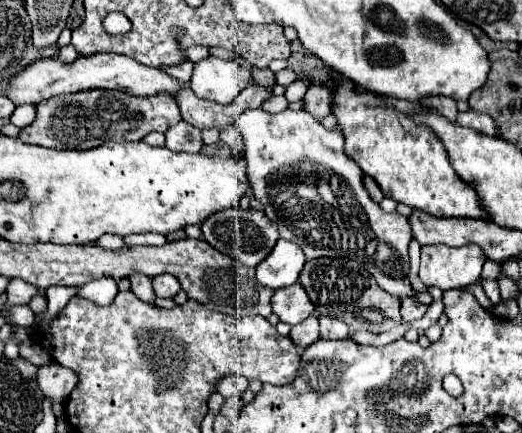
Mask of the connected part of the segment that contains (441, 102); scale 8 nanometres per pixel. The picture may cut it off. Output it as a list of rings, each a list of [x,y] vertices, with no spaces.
[[[424,98],[420,104],[422,104],[422,106],[432,106],[432,108],[436,108],[436,110],[438,110],[442,116],[446,116],[448,120],[456,120],[458,108],[456,108],[456,102],[454,102],[452,98]]]

